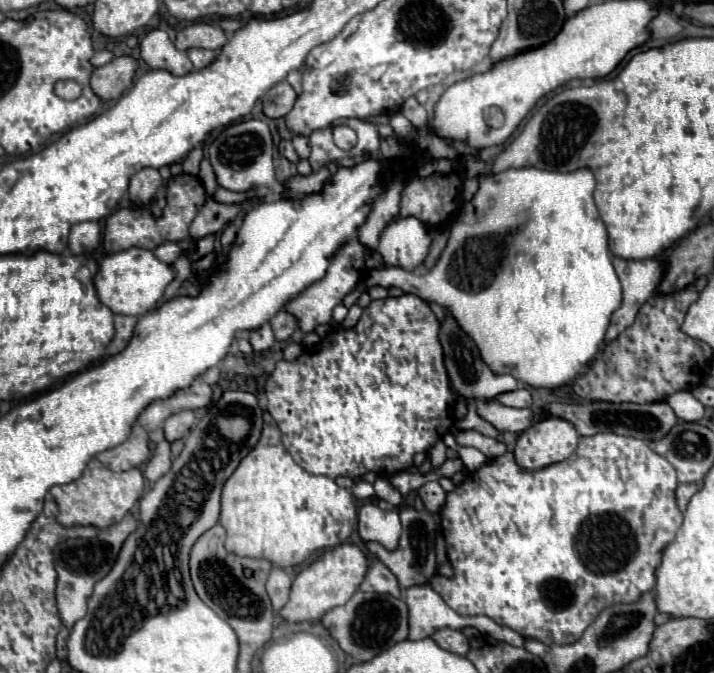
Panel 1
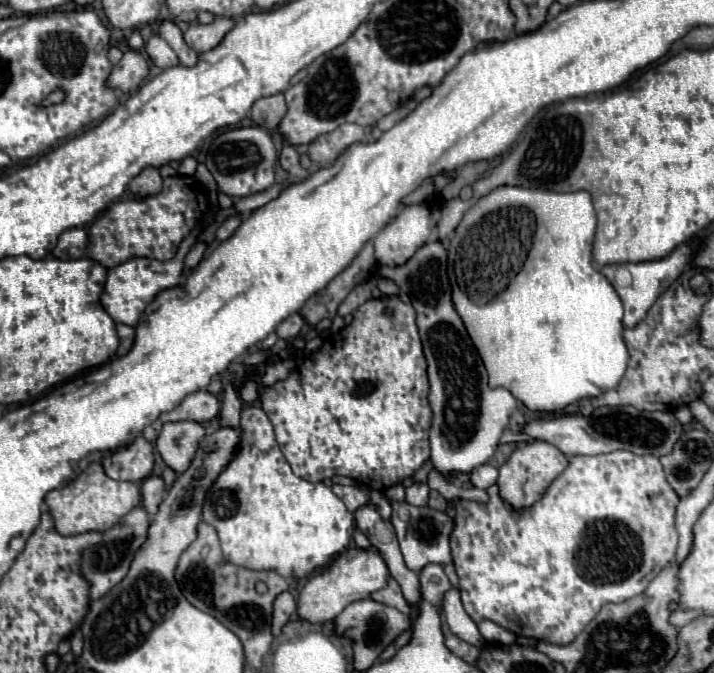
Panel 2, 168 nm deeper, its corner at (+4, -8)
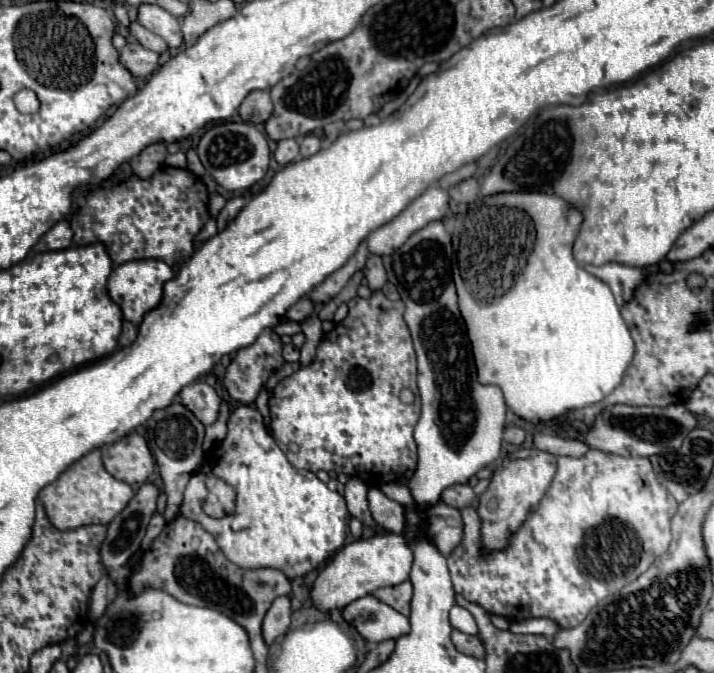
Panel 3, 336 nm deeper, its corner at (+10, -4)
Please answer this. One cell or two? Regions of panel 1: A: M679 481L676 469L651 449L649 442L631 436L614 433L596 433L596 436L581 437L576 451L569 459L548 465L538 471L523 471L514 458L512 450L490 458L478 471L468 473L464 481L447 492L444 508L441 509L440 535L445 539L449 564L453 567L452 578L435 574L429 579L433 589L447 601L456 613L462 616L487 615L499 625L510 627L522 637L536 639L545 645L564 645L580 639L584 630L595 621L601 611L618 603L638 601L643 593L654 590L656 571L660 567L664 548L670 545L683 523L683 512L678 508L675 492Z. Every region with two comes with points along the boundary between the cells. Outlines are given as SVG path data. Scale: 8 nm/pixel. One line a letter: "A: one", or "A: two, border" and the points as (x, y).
A: one

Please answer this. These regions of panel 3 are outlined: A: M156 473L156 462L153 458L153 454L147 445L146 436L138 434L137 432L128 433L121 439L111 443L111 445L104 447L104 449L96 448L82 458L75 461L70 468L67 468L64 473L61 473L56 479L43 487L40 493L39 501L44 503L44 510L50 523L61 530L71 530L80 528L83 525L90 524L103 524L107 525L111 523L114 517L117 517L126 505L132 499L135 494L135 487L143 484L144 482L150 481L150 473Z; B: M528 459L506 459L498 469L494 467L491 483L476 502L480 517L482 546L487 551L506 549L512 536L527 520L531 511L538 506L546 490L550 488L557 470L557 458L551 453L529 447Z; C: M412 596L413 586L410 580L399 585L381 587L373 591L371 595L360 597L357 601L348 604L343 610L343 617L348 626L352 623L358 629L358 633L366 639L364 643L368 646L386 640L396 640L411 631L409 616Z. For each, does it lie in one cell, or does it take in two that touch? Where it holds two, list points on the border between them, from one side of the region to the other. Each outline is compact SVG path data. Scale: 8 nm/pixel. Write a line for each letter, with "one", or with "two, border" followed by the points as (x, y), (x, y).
A: two, border (103, 449), (103, 466), (113, 476), (133, 486)
B: one
C: two, border (371, 595), (373, 594), (408, 616)

